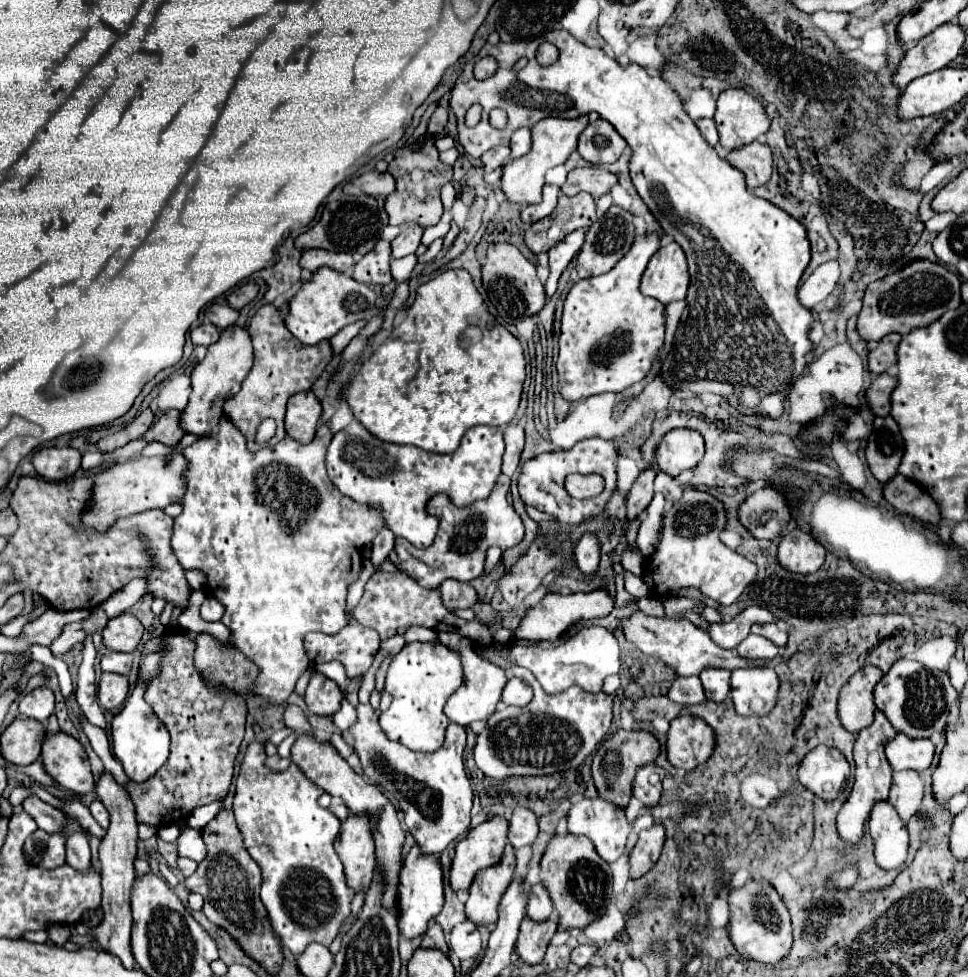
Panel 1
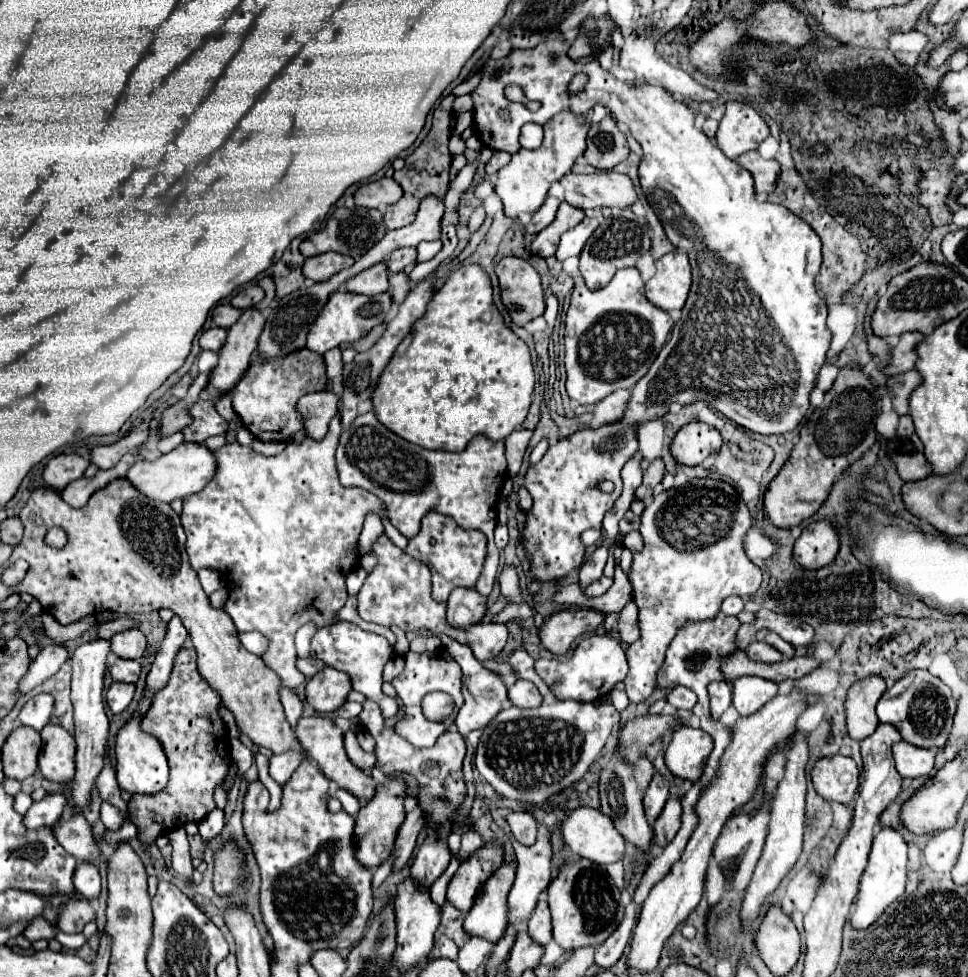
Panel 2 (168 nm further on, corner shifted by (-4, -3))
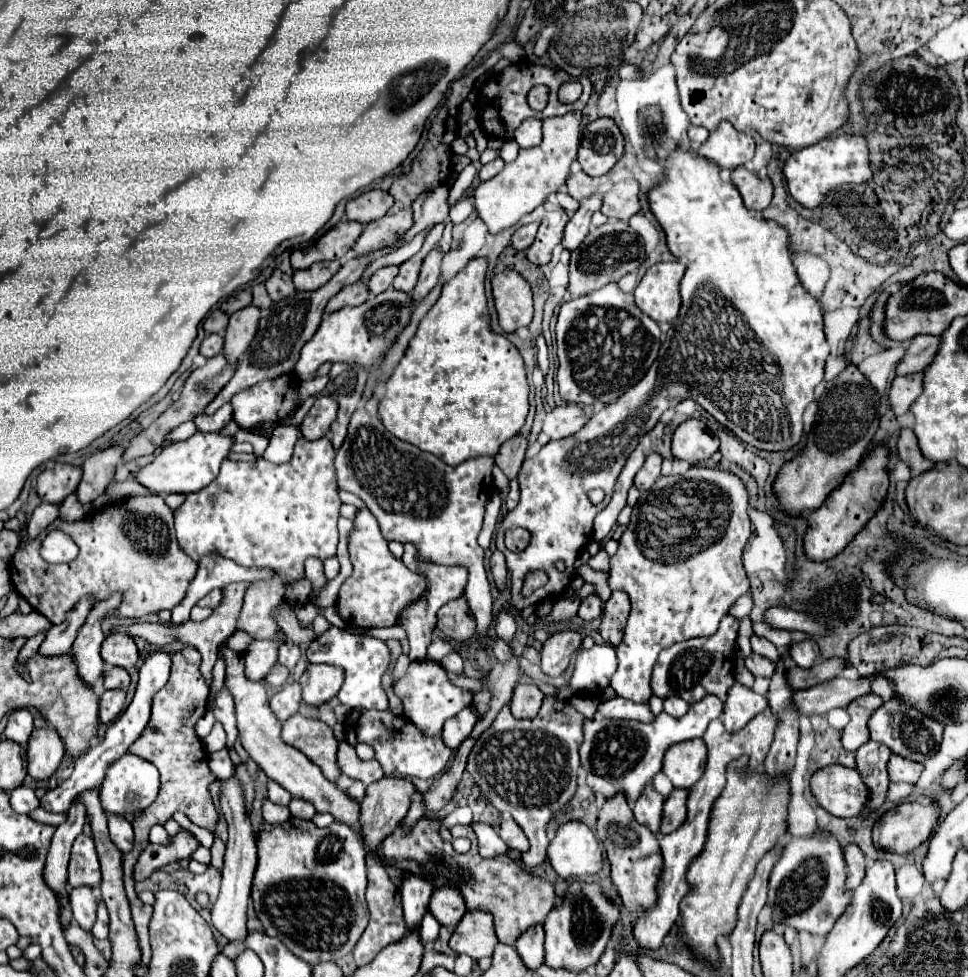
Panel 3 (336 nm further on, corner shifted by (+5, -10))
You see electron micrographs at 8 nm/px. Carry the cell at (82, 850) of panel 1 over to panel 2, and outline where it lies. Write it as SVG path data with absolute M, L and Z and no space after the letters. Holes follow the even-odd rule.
M79 862L73 874L73 884L75 890L79 890L85 898L95 900L101 892L101 878L97 866L87 866L85 862Z

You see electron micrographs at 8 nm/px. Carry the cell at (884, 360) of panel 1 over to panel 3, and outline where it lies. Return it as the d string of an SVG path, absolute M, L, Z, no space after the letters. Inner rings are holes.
M918 335L906 341L906 355L898 363L896 373L910 375L910 373L924 371L930 365L934 353L938 353L940 343L942 343L942 337L934 337L934 335Z

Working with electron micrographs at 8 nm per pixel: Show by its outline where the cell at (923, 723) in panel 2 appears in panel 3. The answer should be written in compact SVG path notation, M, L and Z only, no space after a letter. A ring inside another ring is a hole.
M892 699L874 711L874 715L868 721L868 729L870 729L870 737L878 743L884 743L894 755L900 755L910 761L926 761L940 747L944 727L938 721L926 717L924 713L900 705L896 699Z

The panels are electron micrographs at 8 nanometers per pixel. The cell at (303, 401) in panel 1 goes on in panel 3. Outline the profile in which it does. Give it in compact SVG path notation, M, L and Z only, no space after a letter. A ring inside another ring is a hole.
M324 395L318 397L312 405L312 409L308 411L308 415L304 417L300 431L302 437L306 439L320 439L330 431L330 425L334 423L334 417L338 413L338 403L332 395Z

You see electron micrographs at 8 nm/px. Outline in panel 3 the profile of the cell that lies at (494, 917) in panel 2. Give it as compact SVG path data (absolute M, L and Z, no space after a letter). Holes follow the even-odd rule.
M486 911L466 913L450 937L450 949L458 955L468 955L474 961L490 957L496 943L492 915Z

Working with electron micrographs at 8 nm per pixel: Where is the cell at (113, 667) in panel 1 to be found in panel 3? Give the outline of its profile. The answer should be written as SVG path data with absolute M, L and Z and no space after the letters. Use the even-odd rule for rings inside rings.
M112 667L104 673L104 689L128 689L130 675L122 667Z

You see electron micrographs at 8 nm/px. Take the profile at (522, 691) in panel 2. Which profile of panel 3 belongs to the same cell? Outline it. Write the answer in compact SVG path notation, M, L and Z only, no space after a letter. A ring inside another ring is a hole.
M516 685L510 709L516 719L532 719L538 715L544 701L544 693L536 685Z

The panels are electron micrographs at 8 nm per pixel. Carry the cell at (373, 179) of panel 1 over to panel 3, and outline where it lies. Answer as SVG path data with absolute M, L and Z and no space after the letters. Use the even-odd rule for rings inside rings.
M382 189L364 191L356 199L348 201L346 217L350 221L368 223L368 221L384 217L392 205L394 205L394 199L392 199L392 195L388 191L382 191Z

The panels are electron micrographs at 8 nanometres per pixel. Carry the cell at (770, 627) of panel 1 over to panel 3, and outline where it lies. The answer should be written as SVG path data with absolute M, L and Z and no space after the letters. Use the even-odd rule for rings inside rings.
M752 635L752 651L754 653L758 653L758 655L762 655L762 657L766 657L766 659L770 659L772 663L776 663L778 659L780 659L780 653L778 653L778 649L776 649L776 645L774 643L770 643L768 639L764 639L764 637L758 637L758 635Z

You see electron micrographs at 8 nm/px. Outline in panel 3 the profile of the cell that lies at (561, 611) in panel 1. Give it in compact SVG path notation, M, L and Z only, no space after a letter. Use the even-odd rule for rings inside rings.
M558 631L542 647L542 671L558 677L568 669L570 657L580 649L582 635L578 631Z

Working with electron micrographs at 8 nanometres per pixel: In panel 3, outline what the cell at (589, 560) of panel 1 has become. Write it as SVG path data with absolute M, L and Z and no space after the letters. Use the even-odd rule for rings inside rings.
M592 593L590 597L586 597L582 603L580 603L580 609L578 609L578 617L584 619L584 621L594 621L596 617L602 615L602 601Z

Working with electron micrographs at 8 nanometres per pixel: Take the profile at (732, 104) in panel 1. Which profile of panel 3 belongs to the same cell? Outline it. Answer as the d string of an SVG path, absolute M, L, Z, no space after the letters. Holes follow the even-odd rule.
M722 121L720 127L710 133L706 143L700 145L698 155L716 163L720 169L736 169L754 157L754 139Z

